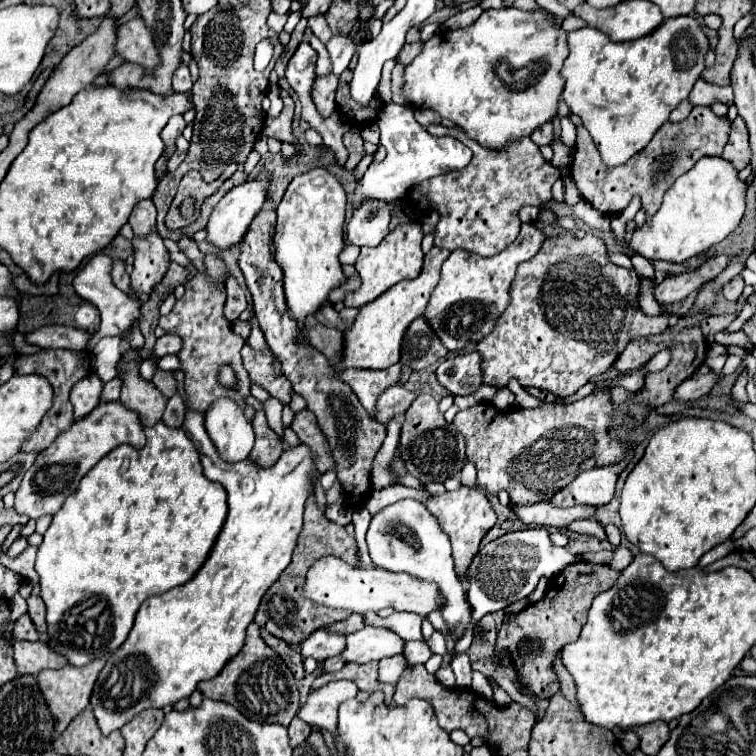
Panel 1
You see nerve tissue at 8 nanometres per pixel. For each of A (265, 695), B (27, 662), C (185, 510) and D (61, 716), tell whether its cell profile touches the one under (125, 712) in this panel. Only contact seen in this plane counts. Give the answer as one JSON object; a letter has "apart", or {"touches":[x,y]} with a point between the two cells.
{"A":{"touches":[231,657]},"B":"apart","C":{"touches":[208,554]},"D":{"touches":[95,682]}}

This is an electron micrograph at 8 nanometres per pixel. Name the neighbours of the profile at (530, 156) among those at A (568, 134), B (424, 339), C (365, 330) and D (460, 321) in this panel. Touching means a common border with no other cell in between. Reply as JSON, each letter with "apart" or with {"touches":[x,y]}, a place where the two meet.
{"A":"apart","B":"apart","C":{"touches":[442,247]},"D":{"touches":[495,253]}}

